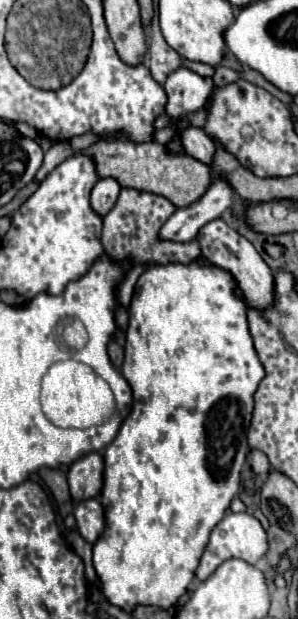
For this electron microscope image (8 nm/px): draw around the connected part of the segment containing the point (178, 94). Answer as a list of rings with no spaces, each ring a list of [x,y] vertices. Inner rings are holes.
[[[177,68],[173,74],[169,74],[163,88],[167,94],[167,104],[163,114],[169,116],[171,126],[175,128],[175,134],[167,144],[167,152],[175,154],[175,152],[183,152],[183,148],[179,148],[179,132],[191,126],[185,114],[193,114],[199,108],[203,108],[215,84],[211,78],[203,78],[187,68]]]

